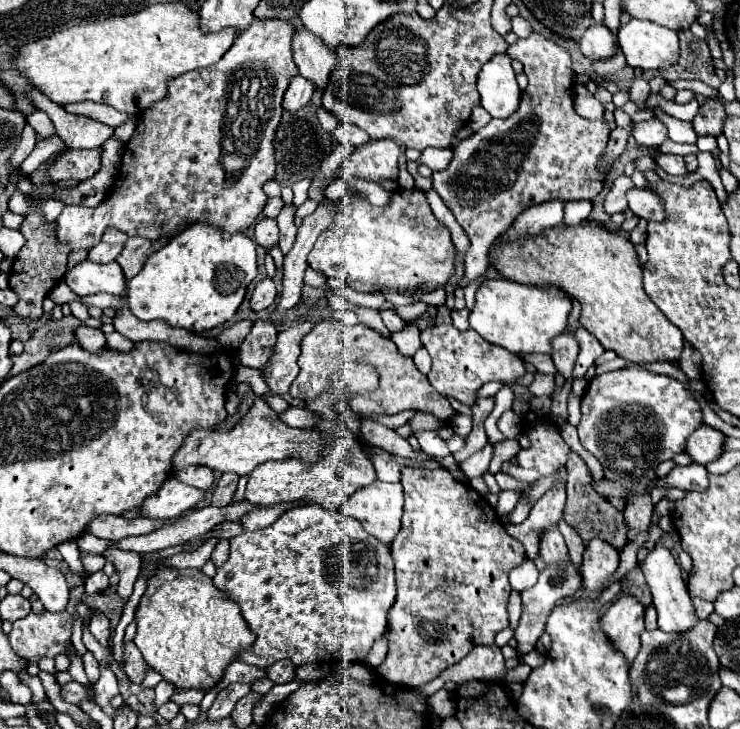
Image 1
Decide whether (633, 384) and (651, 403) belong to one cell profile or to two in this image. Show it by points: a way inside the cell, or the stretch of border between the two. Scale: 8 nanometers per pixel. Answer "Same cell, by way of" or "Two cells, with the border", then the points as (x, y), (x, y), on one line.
Same cell, by way of (641, 393)

